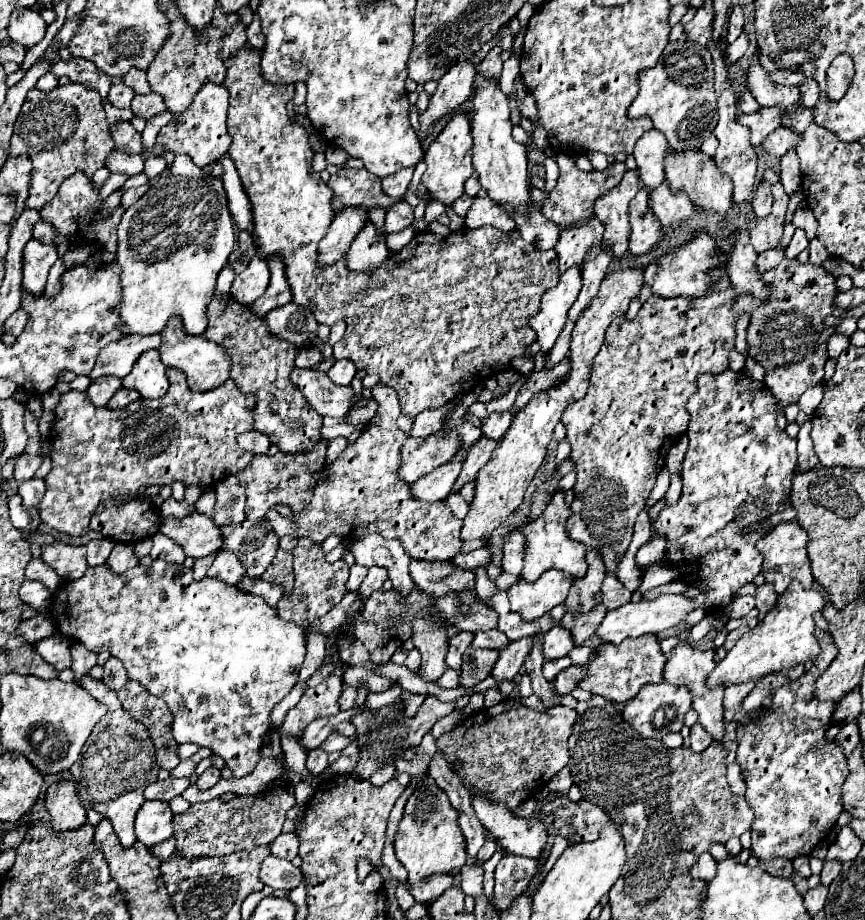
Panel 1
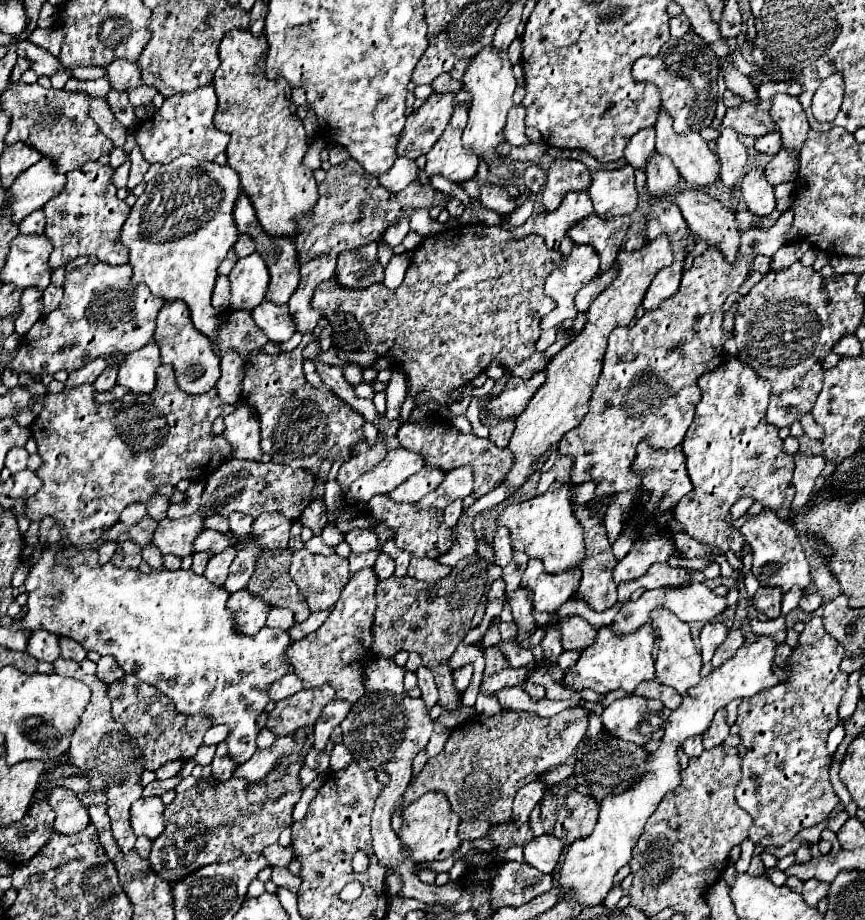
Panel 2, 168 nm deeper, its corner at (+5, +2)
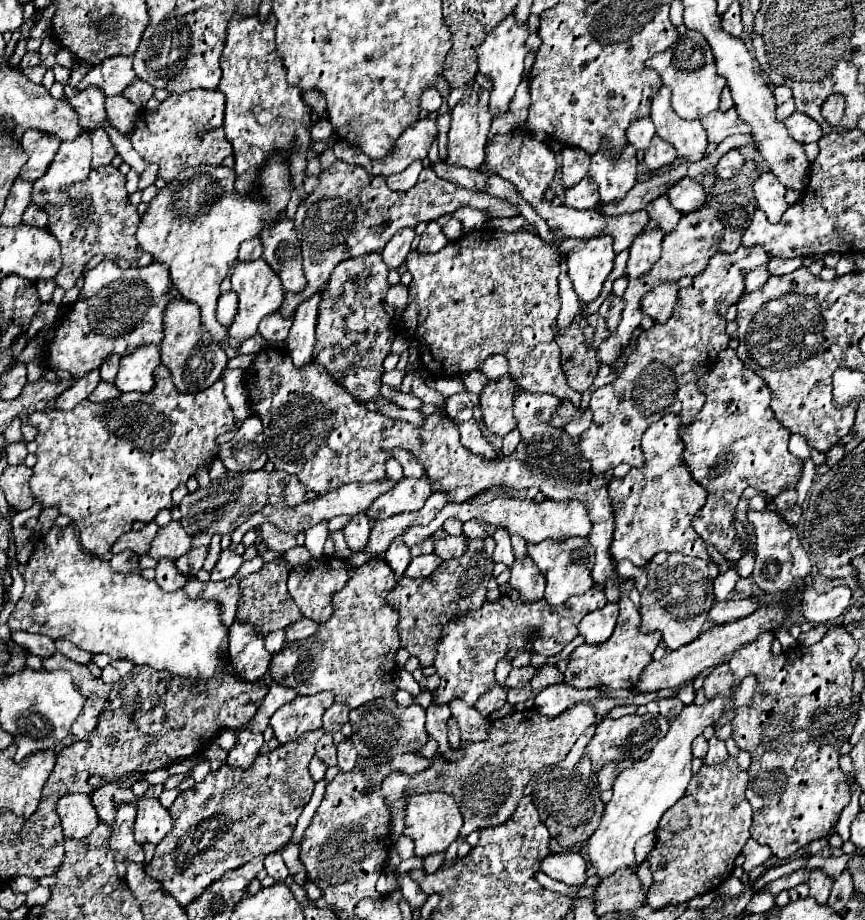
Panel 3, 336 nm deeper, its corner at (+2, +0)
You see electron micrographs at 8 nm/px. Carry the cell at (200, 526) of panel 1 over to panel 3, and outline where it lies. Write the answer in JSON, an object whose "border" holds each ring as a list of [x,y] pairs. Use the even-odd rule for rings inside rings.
{"border":[[[170,522],[166,528],[160,528],[158,534],[152,540],[150,546],[150,556],[160,560],[160,558],[180,558],[182,554],[186,554],[192,548],[192,536],[186,534],[186,530],[182,528],[180,522]]]}

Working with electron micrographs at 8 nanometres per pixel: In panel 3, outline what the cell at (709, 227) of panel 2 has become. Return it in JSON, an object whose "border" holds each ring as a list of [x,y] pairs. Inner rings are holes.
{"border":[[[684,178],[678,184],[674,184],[666,196],[670,198],[672,206],[676,210],[680,210],[682,214],[704,210],[712,198],[710,194],[704,192],[704,188],[698,182],[690,180],[690,178]]]}

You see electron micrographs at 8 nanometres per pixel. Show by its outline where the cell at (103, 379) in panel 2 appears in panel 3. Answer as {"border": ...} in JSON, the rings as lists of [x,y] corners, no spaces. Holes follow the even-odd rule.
{"border":[[[110,356],[102,366],[100,366],[100,374],[104,382],[114,382],[116,374],[120,368],[120,356]]]}

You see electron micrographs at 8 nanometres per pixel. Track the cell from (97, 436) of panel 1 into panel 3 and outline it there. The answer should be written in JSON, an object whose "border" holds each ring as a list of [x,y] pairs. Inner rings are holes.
{"border":[[[160,364],[154,370],[154,376],[156,386],[148,394],[120,394],[120,398],[102,404],[86,400],[74,410],[50,408],[48,412],[34,412],[30,416],[30,424],[38,428],[38,462],[32,468],[34,474],[30,478],[34,500],[42,510],[56,506],[60,514],[70,516],[80,530],[82,546],[96,556],[110,552],[116,538],[126,534],[132,522],[150,522],[160,510],[168,508],[172,490],[194,476],[198,468],[210,466],[216,460],[216,436],[226,432],[234,422],[234,414],[222,392],[222,380],[212,384],[208,390],[182,394],[176,390],[166,366]]]}

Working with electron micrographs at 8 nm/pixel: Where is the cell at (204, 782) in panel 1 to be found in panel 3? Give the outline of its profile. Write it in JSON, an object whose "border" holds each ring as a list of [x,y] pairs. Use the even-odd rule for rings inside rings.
{"border":[[[250,730],[240,732],[234,748],[228,752],[226,764],[230,768],[240,768],[240,770],[250,768],[252,762],[256,760],[256,756],[258,756],[262,744],[264,744],[264,740],[262,740],[260,732],[250,732]]]}

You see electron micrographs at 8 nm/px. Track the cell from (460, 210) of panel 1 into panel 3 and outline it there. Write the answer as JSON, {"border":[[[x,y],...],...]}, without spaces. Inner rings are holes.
{"border":[[[468,206],[458,208],[452,216],[462,222],[462,226],[464,226],[466,232],[470,232],[470,230],[480,230],[482,224],[490,218],[488,214],[482,214],[482,210],[474,210],[474,208],[468,208]]]}

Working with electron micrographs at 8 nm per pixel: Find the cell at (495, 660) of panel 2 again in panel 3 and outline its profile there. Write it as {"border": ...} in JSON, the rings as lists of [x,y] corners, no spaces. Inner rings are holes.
{"border":[[[534,666],[512,668],[510,674],[508,674],[508,678],[506,678],[506,686],[508,686],[508,688],[520,688],[520,686],[528,684],[532,676],[534,676]]]}

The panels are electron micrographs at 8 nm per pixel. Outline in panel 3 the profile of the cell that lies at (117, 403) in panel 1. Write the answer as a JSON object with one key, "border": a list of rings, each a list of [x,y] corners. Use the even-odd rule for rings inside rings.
{"border":[[[100,382],[98,388],[88,396],[92,402],[106,402],[106,400],[112,400],[112,398],[118,398],[120,396],[120,390],[114,386],[114,384],[108,384],[108,382]]]}

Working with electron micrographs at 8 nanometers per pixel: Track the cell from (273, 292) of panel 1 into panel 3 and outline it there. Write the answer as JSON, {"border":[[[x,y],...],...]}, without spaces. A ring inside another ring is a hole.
{"border":[[[280,218],[278,222],[264,226],[260,240],[264,244],[262,258],[280,276],[284,292],[300,294],[306,286],[306,278],[302,272],[302,254],[294,222],[290,218]]]}

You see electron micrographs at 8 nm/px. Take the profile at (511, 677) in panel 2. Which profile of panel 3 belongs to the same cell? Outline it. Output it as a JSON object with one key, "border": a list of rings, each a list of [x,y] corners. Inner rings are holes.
{"border":[[[494,682],[492,688],[486,694],[482,694],[482,698],[476,702],[476,710],[484,718],[488,718],[494,710],[498,710],[498,708],[502,708],[506,704],[506,692],[508,692],[506,686],[500,686],[498,682]]]}

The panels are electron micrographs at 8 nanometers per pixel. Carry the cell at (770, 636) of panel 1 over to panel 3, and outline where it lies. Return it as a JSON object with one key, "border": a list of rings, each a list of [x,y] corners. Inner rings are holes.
{"border":[[[748,674],[740,684],[732,686],[728,694],[714,694],[700,706],[698,704],[684,706],[680,716],[670,720],[668,734],[662,740],[658,740],[648,760],[640,760],[632,768],[622,770],[622,774],[614,782],[614,788],[612,788],[614,796],[604,808],[602,822],[598,830],[590,836],[590,840],[586,842],[588,858],[596,870],[596,876],[608,878],[618,868],[634,864],[634,844],[642,836],[654,832],[662,814],[670,806],[674,806],[686,792],[686,786],[692,778],[690,746],[694,738],[700,736],[706,726],[714,726],[716,720],[722,718],[724,714],[732,714],[736,706],[742,706],[742,704],[746,706],[746,702],[750,702],[754,694],[756,694],[756,682],[754,682],[754,676]]]}

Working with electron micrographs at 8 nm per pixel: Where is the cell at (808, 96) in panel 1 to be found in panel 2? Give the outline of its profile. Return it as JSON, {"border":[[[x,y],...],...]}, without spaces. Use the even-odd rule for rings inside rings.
{"border":[[[769,80],[769,82],[761,82],[757,90],[759,90],[759,98],[761,100],[769,100],[775,94],[791,94],[791,96],[797,96],[801,88],[795,82],[775,82],[775,80]]]}

